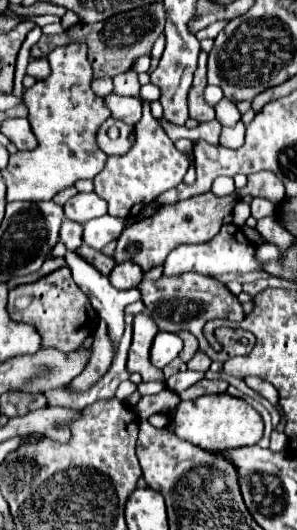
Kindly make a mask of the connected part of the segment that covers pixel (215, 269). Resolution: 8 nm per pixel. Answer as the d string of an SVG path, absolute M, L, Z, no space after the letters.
M224 224L220 228L220 232L216 234L216 238L212 238L204 244L178 246L176 250L172 250L172 254L168 254L168 258L166 258L164 274L172 276L172 274L188 272L188 270L194 270L194 272L204 274L204 276L252 274L252 272L260 270L260 266L256 266L256 258L252 258L252 254L254 254L254 244L244 236L244 232L234 224Z

